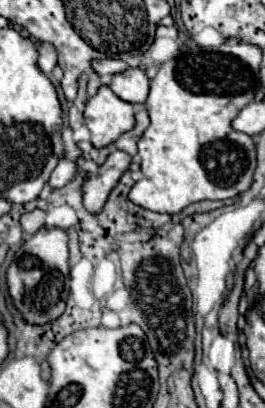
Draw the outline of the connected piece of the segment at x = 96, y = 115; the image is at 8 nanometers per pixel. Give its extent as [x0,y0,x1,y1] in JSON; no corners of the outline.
[83,85,135,147]

